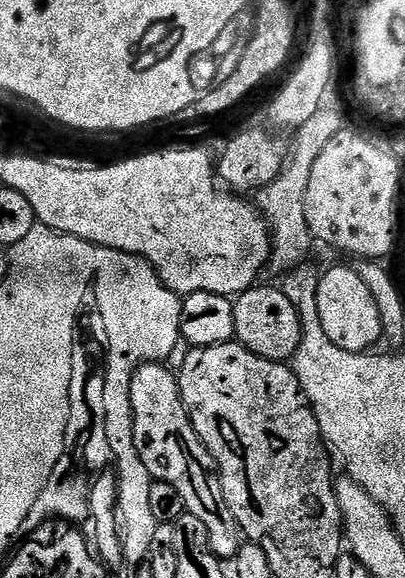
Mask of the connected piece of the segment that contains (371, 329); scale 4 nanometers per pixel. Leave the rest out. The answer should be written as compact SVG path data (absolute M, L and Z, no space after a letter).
M331 268L322 273L317 286L317 314L321 318L321 326L333 346L341 346L341 350L370 353L375 343L383 340L383 323L377 302L365 286L358 271L352 268Z

